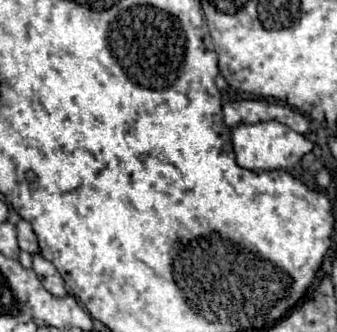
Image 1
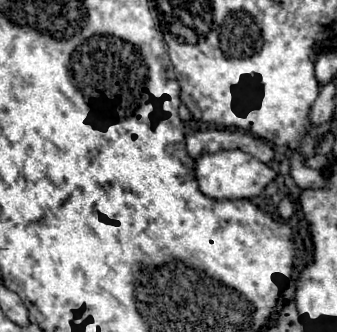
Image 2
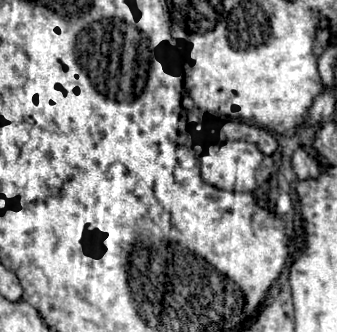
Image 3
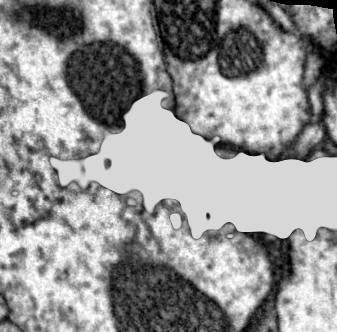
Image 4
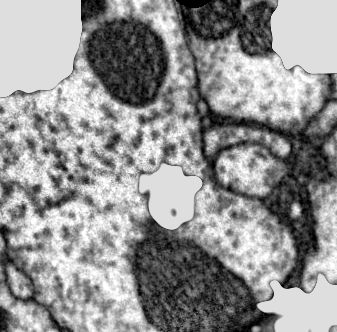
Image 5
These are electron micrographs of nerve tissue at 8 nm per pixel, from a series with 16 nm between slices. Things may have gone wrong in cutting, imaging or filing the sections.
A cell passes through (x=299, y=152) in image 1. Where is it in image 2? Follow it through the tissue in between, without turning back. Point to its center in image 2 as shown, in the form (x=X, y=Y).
(x=233, y=175)

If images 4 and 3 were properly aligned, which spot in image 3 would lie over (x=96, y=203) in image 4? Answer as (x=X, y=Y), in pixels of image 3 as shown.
(x=107, y=180)

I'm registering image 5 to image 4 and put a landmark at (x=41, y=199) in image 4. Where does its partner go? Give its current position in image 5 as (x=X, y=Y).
(x=65, y=179)

